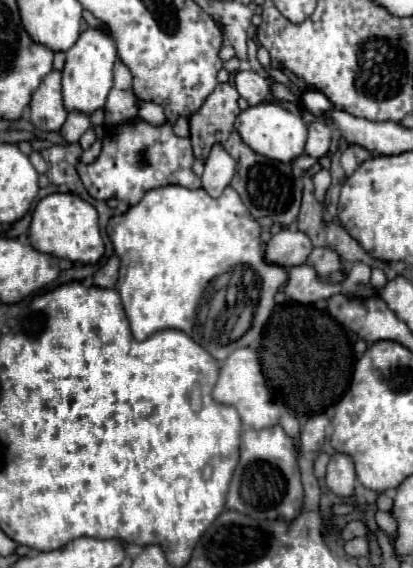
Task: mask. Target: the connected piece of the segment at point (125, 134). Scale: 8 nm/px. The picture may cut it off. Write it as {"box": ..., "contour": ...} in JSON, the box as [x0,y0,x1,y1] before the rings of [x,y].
{"box":[78,118,200,204],"contour":[[[138,118],[138,124],[126,124],[122,132],[104,134],[102,152],[92,164],[82,164],[78,160],[78,176],[84,182],[86,190],[96,200],[118,198],[126,204],[138,204],[142,196],[160,186],[180,184],[186,188],[200,188],[200,178],[192,172],[194,152],[190,138],[180,138],[174,134],[172,124],[166,122],[162,126],[148,124]]]}

